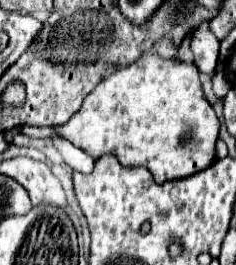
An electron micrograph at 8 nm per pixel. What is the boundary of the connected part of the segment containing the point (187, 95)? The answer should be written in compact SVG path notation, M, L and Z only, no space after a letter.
M152 53L138 57L138 61L102 79L86 97L82 109L68 123L60 127L20 127L20 133L32 139L52 139L54 131L72 145L82 147L84 153L88 153L94 161L104 155L114 155L124 167L148 167L154 181L158 183L166 183L176 177L190 177L190 173L208 169L218 159L216 141L220 121L204 97L196 65L184 61L168 61Z

